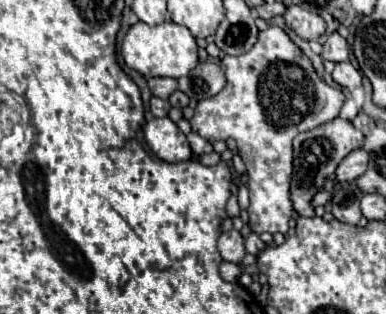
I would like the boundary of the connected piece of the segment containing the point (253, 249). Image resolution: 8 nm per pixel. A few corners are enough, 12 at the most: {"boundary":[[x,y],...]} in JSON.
{"boundary":[[258,234],[246,238],[246,252],[256,256],[266,244],[260,240]]}

